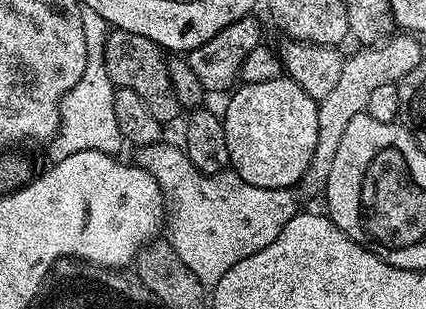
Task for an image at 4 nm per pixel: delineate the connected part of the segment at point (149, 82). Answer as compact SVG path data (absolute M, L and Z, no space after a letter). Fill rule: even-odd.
M112 30L105 41L105 73L109 73L116 87L133 89L133 93L149 105L149 113L153 113L159 123L170 125L181 114L177 93L173 93L173 85L169 81L165 52L149 41L149 37L141 37L141 33Z

